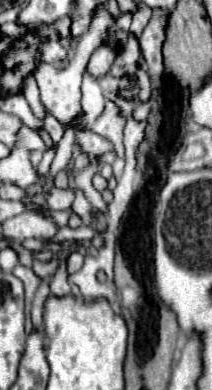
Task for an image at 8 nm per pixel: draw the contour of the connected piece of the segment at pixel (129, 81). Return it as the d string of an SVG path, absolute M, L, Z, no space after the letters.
M124 72L120 76L118 88L116 88L116 98L122 98L122 100L138 100L138 94L140 94L138 78L134 76L134 72Z

